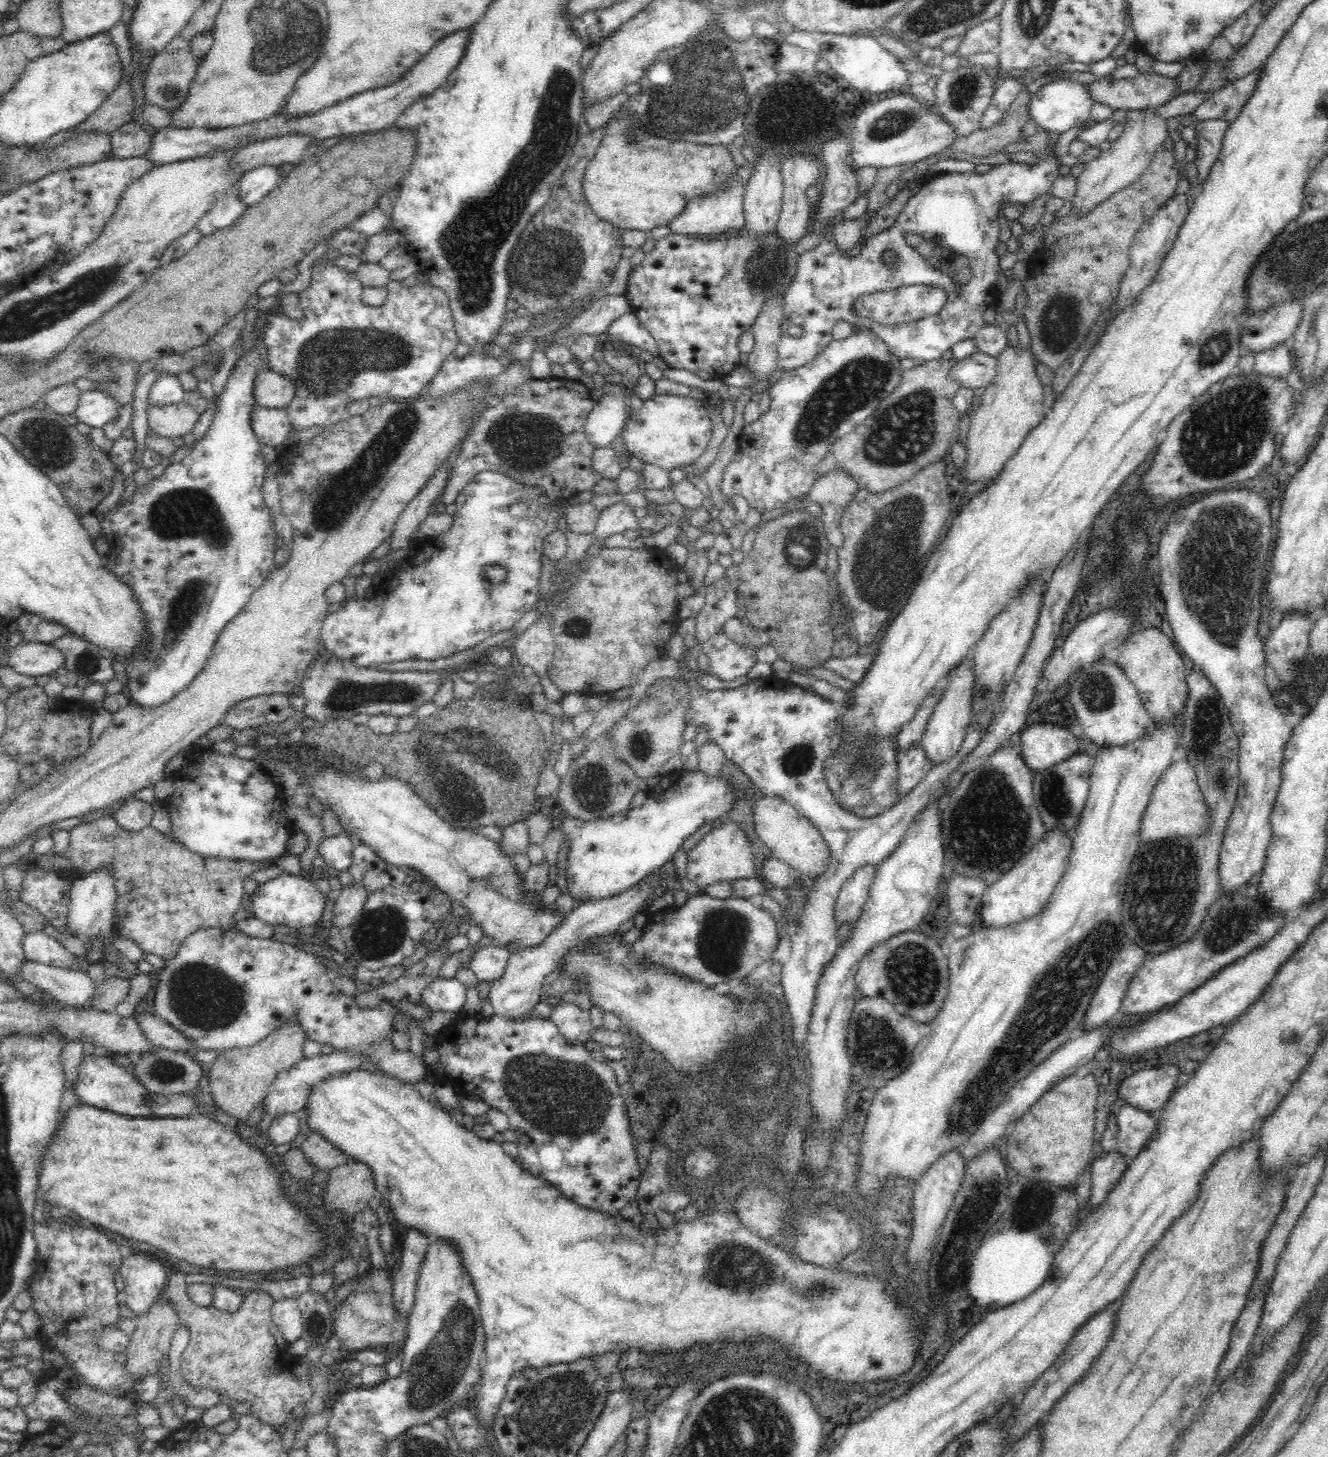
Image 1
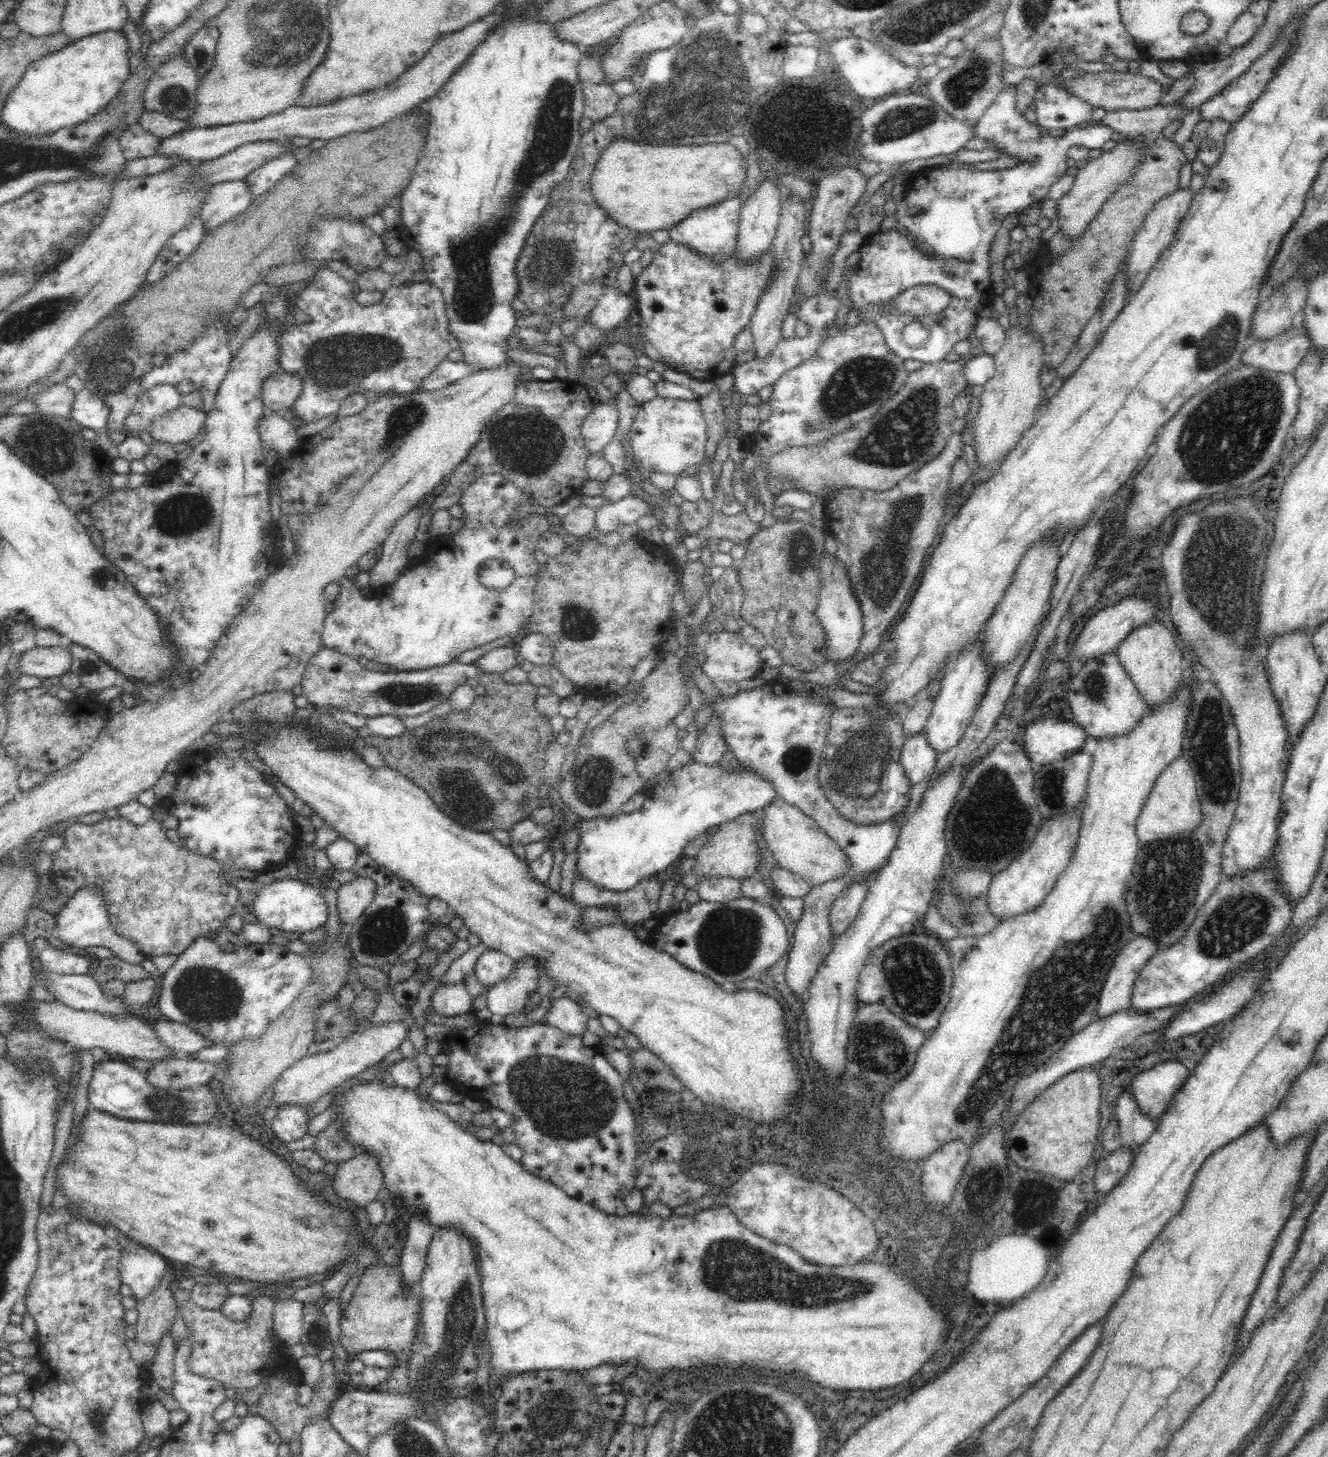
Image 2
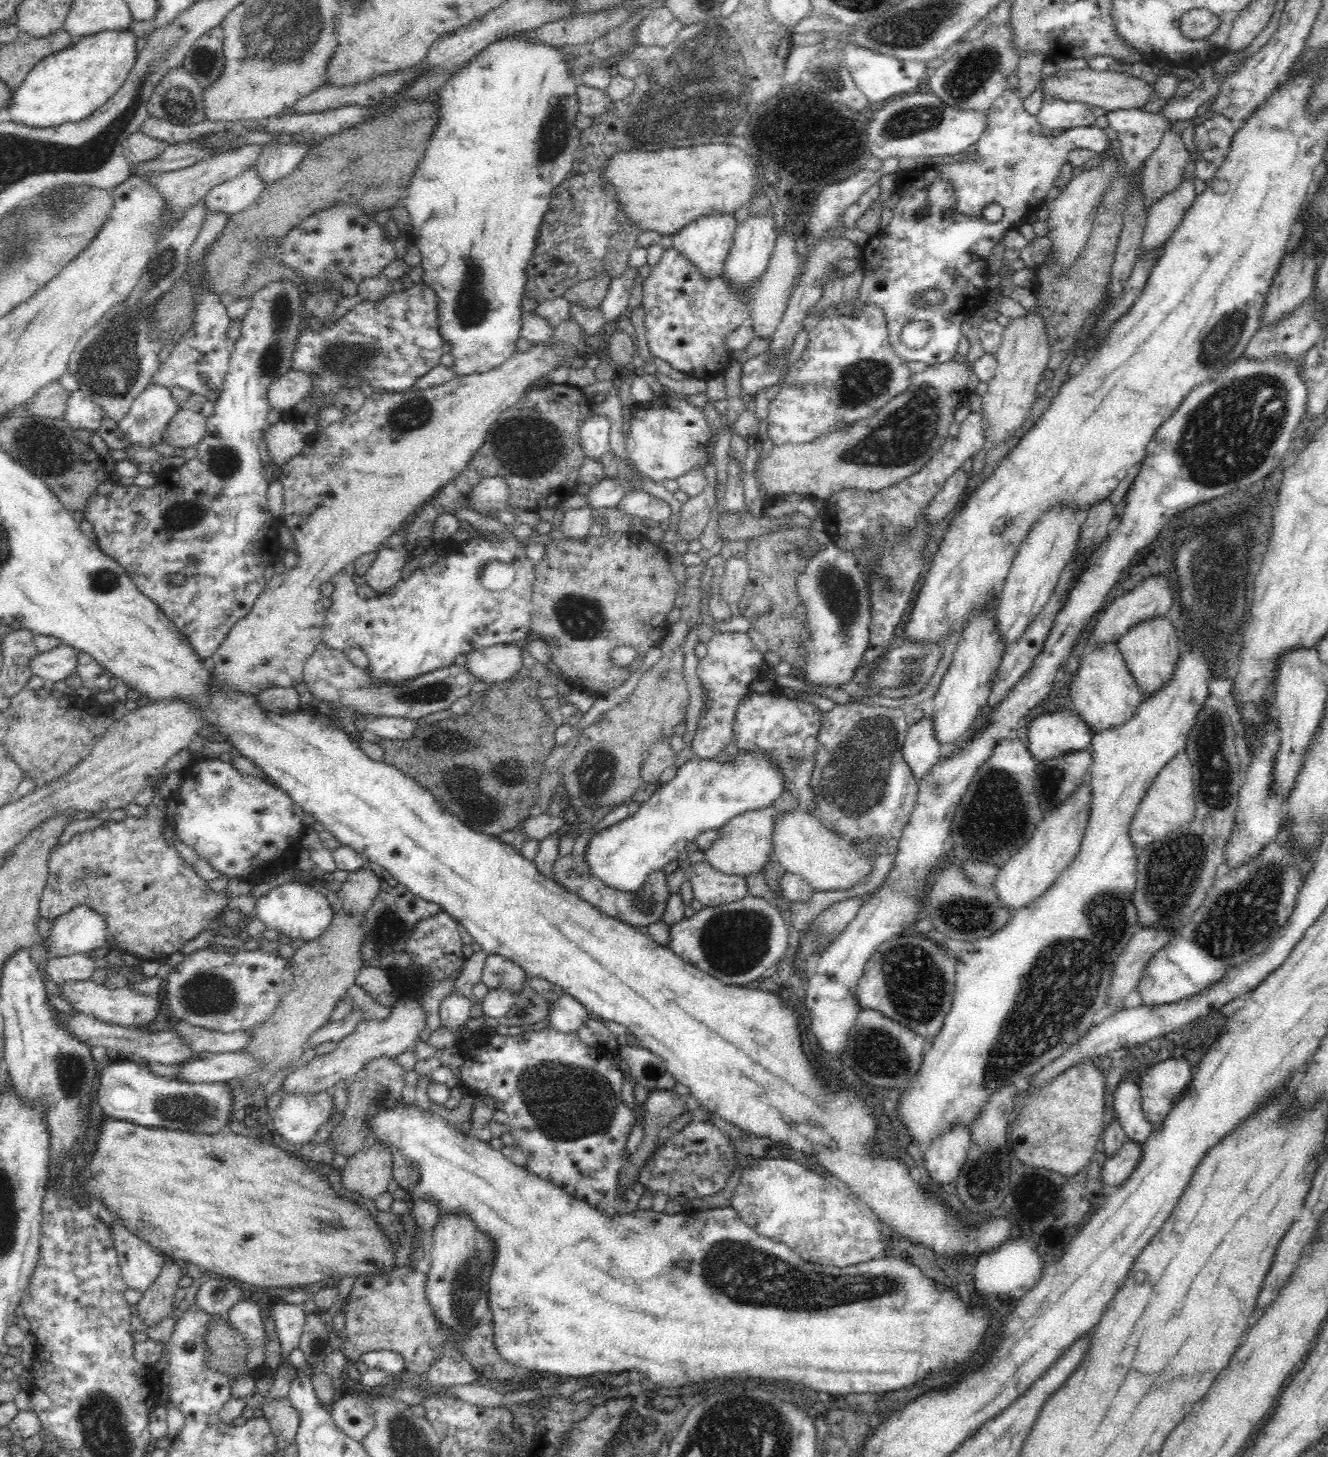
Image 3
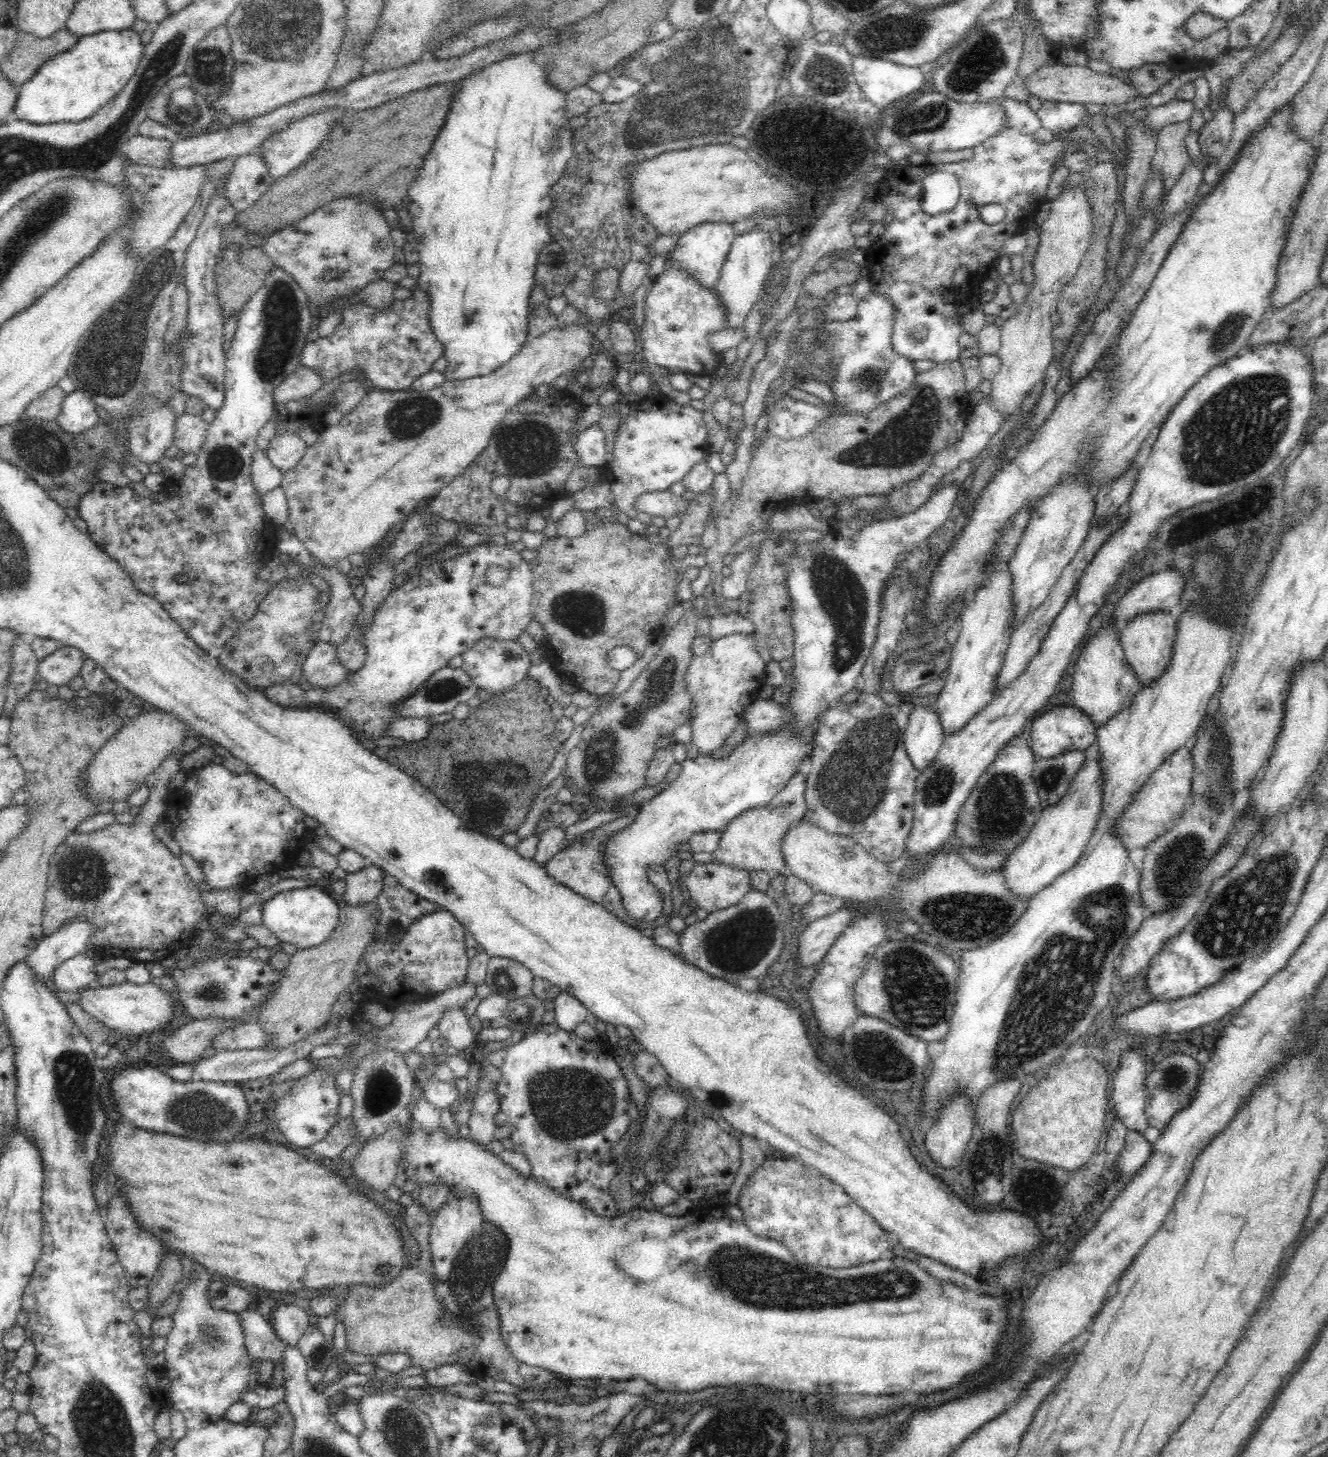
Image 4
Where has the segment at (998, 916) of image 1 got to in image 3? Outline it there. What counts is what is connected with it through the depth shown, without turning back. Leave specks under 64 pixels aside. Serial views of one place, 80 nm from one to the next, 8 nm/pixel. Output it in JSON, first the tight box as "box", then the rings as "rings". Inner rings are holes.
{"box":[993,773,1090,912],"rings":[[[1090,773],[1085,776],[1085,781],[1065,800],[1059,807],[1050,812],[1045,812],[1042,820],[1036,825],[1032,838],[998,868],[993,888],[1001,906],[1007,910],[1016,912],[1038,900],[1046,890],[1060,877],[1060,873],[1069,865],[1082,842],[1086,824],[1088,824],[1088,812],[1090,812]]]}

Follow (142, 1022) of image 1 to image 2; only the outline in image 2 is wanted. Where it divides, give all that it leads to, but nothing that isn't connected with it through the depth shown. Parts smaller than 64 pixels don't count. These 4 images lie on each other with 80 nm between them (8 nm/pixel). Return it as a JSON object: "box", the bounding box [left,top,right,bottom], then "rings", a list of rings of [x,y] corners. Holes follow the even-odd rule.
{"box":[148,1018,212,1058],"rings":[[[161,1018],[154,1022],[148,1022],[154,1029],[156,1037],[169,1049],[176,1051],[178,1058],[195,1056],[196,1052],[204,1046],[212,1046],[212,1041],[208,1041],[202,1034],[192,1030],[186,1024],[168,1021]]]}

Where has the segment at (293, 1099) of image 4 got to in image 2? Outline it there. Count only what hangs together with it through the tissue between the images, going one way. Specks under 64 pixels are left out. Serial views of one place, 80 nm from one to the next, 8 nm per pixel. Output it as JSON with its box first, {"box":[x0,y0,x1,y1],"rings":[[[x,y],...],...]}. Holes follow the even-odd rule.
{"box":[271,1105,308,1144],"rings":[[[284,1105],[278,1108],[271,1128],[282,1144],[298,1140],[306,1134],[306,1108],[308,1105]]]}

